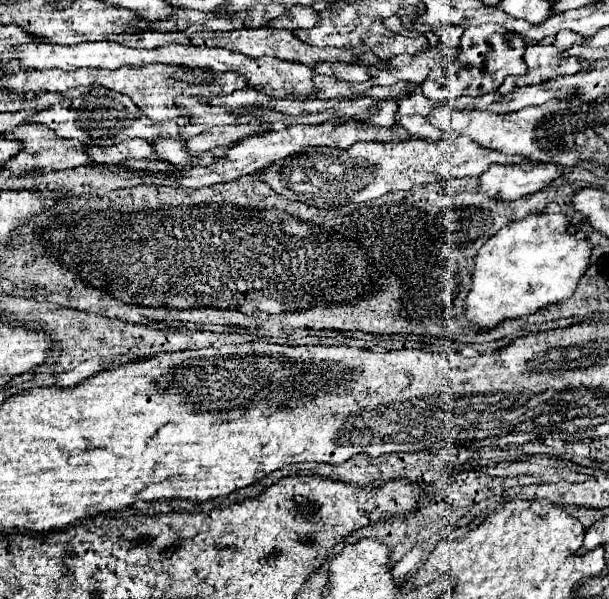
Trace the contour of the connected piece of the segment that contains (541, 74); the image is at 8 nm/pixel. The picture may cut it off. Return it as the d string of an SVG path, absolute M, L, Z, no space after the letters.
M531 43L527 45L527 51L525 51L525 63L529 67L529 73L525 75L525 83L539 85L557 75L575 73L579 59L571 59L571 57L565 59L559 55L559 49L551 45Z

